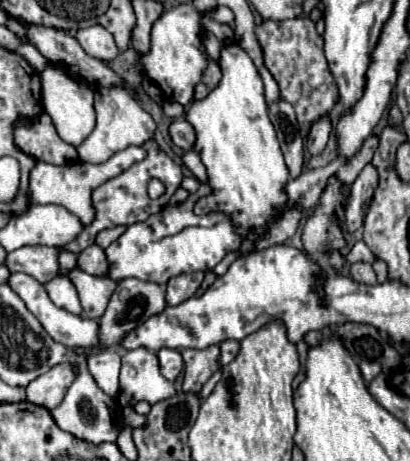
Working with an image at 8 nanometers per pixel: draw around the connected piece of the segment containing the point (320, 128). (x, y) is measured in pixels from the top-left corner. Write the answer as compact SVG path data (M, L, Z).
M323 115L321 119L317 119L317 123L313 123L311 133L307 137L307 147L309 147L311 155L319 155L325 149L331 131L333 131L333 125L331 125L329 115Z

